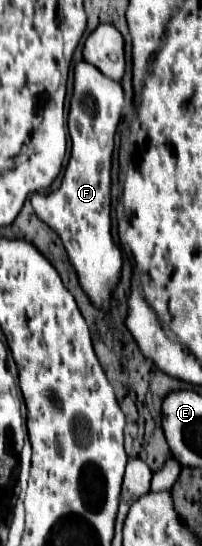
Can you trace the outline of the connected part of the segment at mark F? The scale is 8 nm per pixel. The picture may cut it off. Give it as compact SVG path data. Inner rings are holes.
M86 61L76 63L74 93L68 113L72 149L62 185L50 195L36 195L30 199L34 213L60 235L68 257L78 271L82 289L90 295L92 303L102 309L106 309L108 297L114 285L118 285L122 269L122 253L114 245L110 233L110 163L122 107L124 91L120 83L98 73L98 69Z

